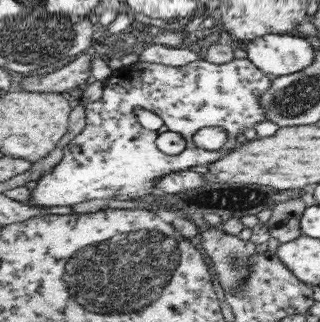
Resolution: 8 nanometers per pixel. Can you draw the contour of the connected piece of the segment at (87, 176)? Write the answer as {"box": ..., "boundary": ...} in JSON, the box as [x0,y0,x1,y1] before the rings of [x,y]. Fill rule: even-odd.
{"box":[27,58,272,207],"boundary":[[[233,58],[229,63],[209,63],[197,59],[181,67],[163,65],[162,63],[145,63],[137,60],[132,65],[122,66],[113,70],[112,74],[103,81],[104,90],[102,97],[85,106],[86,125],[67,146],[65,146],[63,159],[52,170],[45,172],[38,181],[27,203],[30,206],[67,207],[76,203],[83,203],[92,199],[133,199],[133,197],[147,197],[158,190],[156,183],[162,175],[176,171],[190,170],[191,167],[211,165],[223,154],[237,147],[237,135],[243,135],[244,131],[253,128],[255,123],[265,121],[264,107],[260,105],[260,95],[269,89],[272,77],[265,75],[252,61],[247,58]],[[135,107],[149,109],[159,115],[164,121],[163,129],[176,131],[185,139],[185,149],[175,155],[167,155],[161,152],[155,145],[155,139],[160,131],[146,130],[137,121],[133,112]],[[204,127],[222,127],[229,132],[229,144],[224,149],[207,151],[198,148],[193,141],[193,136]]]}

